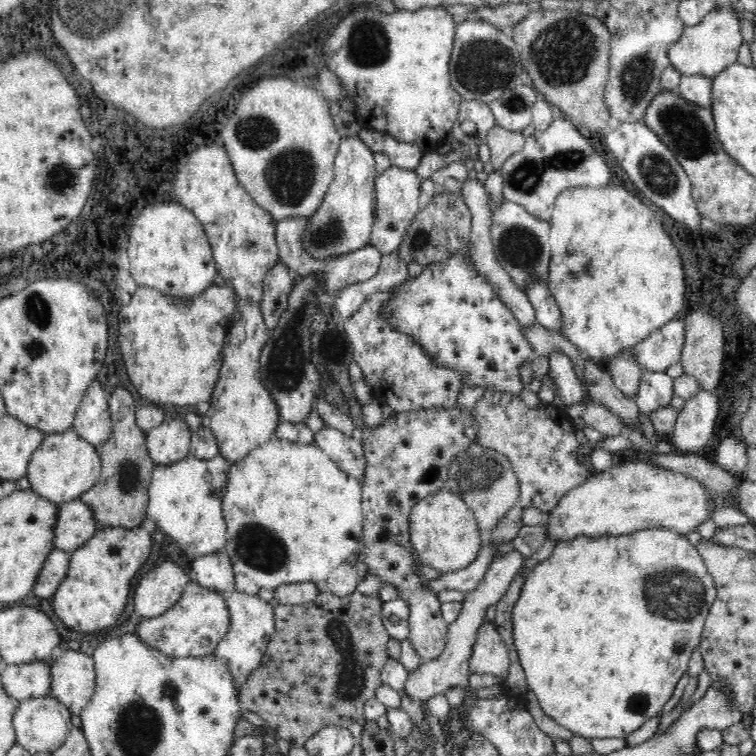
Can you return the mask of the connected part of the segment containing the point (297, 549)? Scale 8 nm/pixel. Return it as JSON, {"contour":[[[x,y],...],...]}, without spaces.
{"contour":[[[273,437],[271,441],[262,444],[256,449],[247,452],[239,461],[232,463],[228,470],[228,478],[221,494],[221,507],[225,518],[227,540],[225,552],[233,564],[233,571],[236,575],[246,575],[252,583],[259,588],[274,590],[276,587],[297,584],[297,583],[318,583],[327,581],[328,575],[339,564],[346,563],[346,560],[358,550],[358,542],[363,536],[363,508],[361,505],[361,486],[333,461],[326,452],[313,444],[296,444],[288,440],[278,440]]]}

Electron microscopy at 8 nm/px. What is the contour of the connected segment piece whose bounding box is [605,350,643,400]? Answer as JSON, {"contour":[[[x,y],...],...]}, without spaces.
{"contour":[[[633,350],[622,352],[620,356],[612,358],[606,362],[605,368],[613,378],[613,383],[618,387],[626,397],[632,397],[635,400],[635,394],[643,373],[637,361]]]}

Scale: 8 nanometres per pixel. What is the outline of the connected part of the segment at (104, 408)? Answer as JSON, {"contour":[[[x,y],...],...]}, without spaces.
{"contour":[[[94,380],[86,389],[72,430],[93,446],[102,445],[112,434],[106,390],[100,386],[100,382]]]}

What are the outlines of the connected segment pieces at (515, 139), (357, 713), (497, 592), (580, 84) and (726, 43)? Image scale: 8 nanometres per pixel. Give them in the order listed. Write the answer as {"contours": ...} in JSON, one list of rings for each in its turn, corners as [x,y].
{"contours":[[[[496,125],[488,131],[485,143],[491,152],[491,163],[496,171],[508,160],[512,153],[519,151],[525,143],[525,137],[521,131],[508,131],[500,125]]],[[[328,590],[320,592],[319,595],[312,601],[302,605],[278,605],[273,608],[273,626],[274,632],[271,639],[268,641],[268,646],[265,648],[265,655],[260,662],[260,666],[248,676],[248,680],[244,682],[239,693],[239,703],[241,708],[256,712],[264,720],[266,720],[276,735],[288,741],[291,747],[303,747],[305,740],[314,736],[322,727],[340,726],[342,728],[350,728],[354,722],[363,722],[364,719],[364,702],[374,696],[375,690],[383,686],[381,679],[381,670],[390,656],[387,654],[387,642],[391,639],[386,627],[381,619],[382,602],[380,599],[370,597],[356,590],[348,596],[338,596]]],[[[514,549],[491,562],[484,581],[469,593],[465,593],[465,599],[462,602],[463,607],[458,618],[452,624],[447,625],[447,641],[442,654],[431,662],[422,662],[417,669],[409,673],[408,680],[401,692],[407,694],[412,700],[426,702],[438,694],[444,695],[447,690],[456,688],[456,686],[462,688],[465,693],[470,690],[470,683],[468,682],[472,672],[469,669],[469,660],[477,630],[486,618],[486,610],[491,605],[496,606],[496,603],[502,598],[516,577],[524,560],[525,557]]],[[[538,9],[529,12],[520,22],[514,25],[512,38],[520,47],[525,72],[536,87],[538,94],[554,106],[560,108],[563,116],[576,127],[586,126],[590,131],[602,130],[604,133],[614,123],[603,104],[604,88],[609,72],[610,31],[604,23],[592,16],[568,9]]],[[[714,8],[698,24],[685,25],[679,39],[668,48],[669,66],[684,76],[703,75],[713,78],[723,68],[736,63],[738,48],[742,44],[740,35],[740,12],[730,8]]]]}

